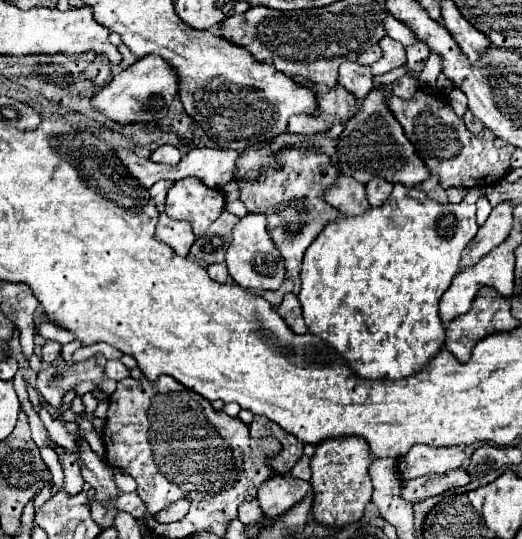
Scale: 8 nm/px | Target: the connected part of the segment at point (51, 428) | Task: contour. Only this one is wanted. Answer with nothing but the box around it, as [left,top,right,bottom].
[40,406,80,452]

